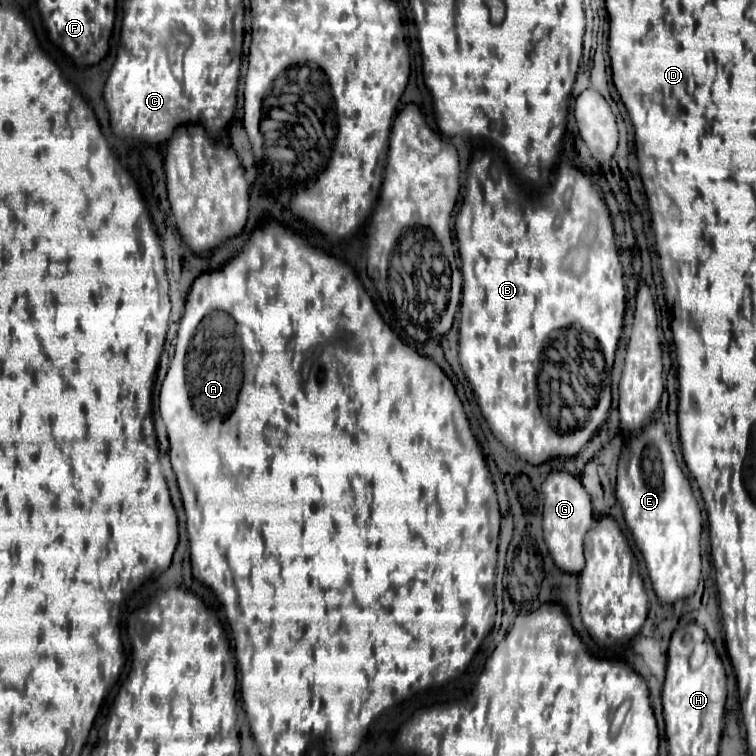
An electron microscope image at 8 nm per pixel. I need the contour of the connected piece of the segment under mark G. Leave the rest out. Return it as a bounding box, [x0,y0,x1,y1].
[542,469,594,573]

